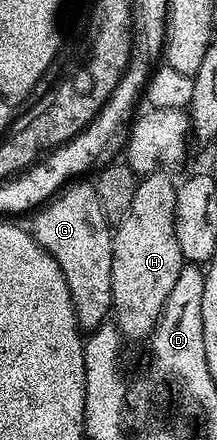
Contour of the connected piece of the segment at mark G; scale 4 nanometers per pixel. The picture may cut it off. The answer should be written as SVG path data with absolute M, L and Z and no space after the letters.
M72 183L67 186L57 196L55 199L49 200L47 204L43 206L35 214L36 222L33 223L33 225L30 225L31 232L34 234L35 239L39 245L41 245L44 250L52 258L56 260L58 263L58 267L62 271L62 275L66 279L66 283L68 284L68 290L70 291L70 295L72 296L72 302L74 303L74 311L76 312L76 324L80 326L81 330L84 331L91 331L93 329L96 329L102 324L105 324L109 320L110 314L113 312L112 308L112 239L114 236L113 230L110 228L108 229L108 221L106 218L106 210L102 206L100 206L100 200L98 199L98 195L96 194L96 187L95 184L88 183L88 185L76 185L80 183Z

